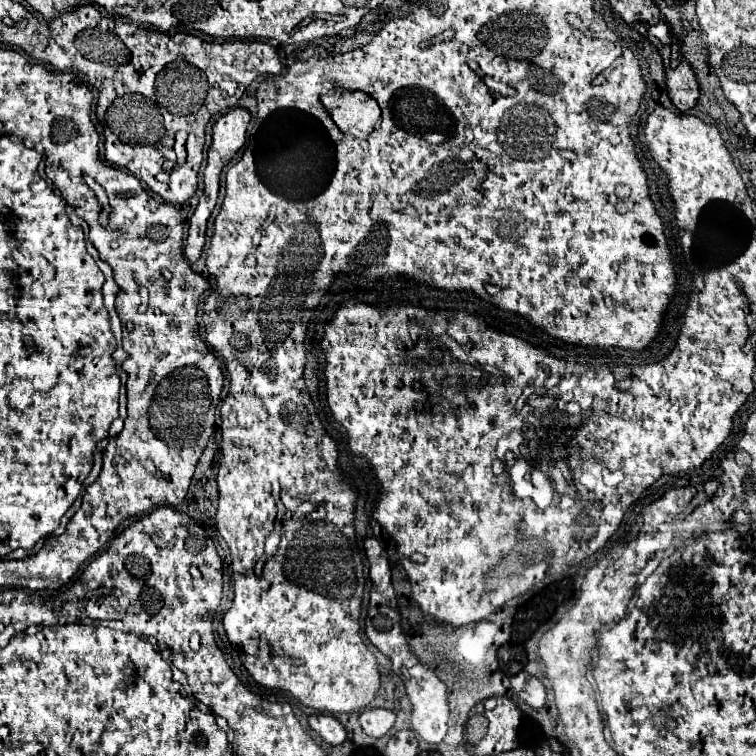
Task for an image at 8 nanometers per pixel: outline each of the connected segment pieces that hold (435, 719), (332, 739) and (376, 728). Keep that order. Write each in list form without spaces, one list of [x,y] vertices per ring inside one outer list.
[[[420,662],[409,669],[409,674],[408,678],[404,678],[404,686],[406,686],[406,694],[410,696],[410,704],[412,704],[412,730],[430,744],[442,742],[448,730],[446,684],[440,682],[438,676]]]
[[[312,714],[308,716],[308,726],[318,732],[328,744],[342,744],[346,740],[344,726],[330,714]]]
[[[370,708],[360,714],[360,726],[372,738],[382,738],[384,734],[388,734],[388,730],[394,726],[394,720],[394,712],[386,708]]]

